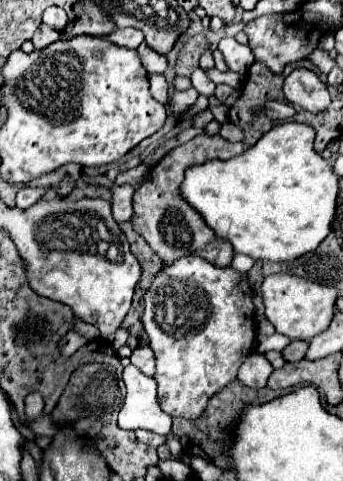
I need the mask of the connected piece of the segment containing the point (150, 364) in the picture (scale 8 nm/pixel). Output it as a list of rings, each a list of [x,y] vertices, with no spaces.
[[[139,346],[133,350],[131,354],[131,364],[137,366],[143,374],[153,376],[155,370],[155,358],[153,358],[153,350],[149,346]]]

